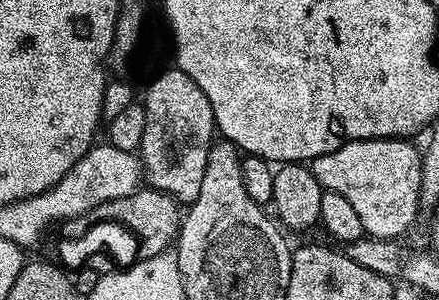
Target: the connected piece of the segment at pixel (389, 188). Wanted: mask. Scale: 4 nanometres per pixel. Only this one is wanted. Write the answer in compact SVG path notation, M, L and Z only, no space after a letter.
M403 137L353 139L333 153L310 160L309 166L324 191L341 193L357 209L357 217L361 217L363 230L370 238L395 241L421 214L422 157L420 148L411 143Z

